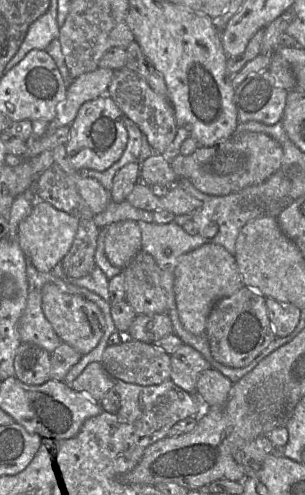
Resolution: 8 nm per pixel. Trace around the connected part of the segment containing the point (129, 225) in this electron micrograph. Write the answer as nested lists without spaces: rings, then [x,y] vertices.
[[[126,220],[108,225],[104,235],[108,261],[122,271],[141,251],[141,230],[136,221]]]

